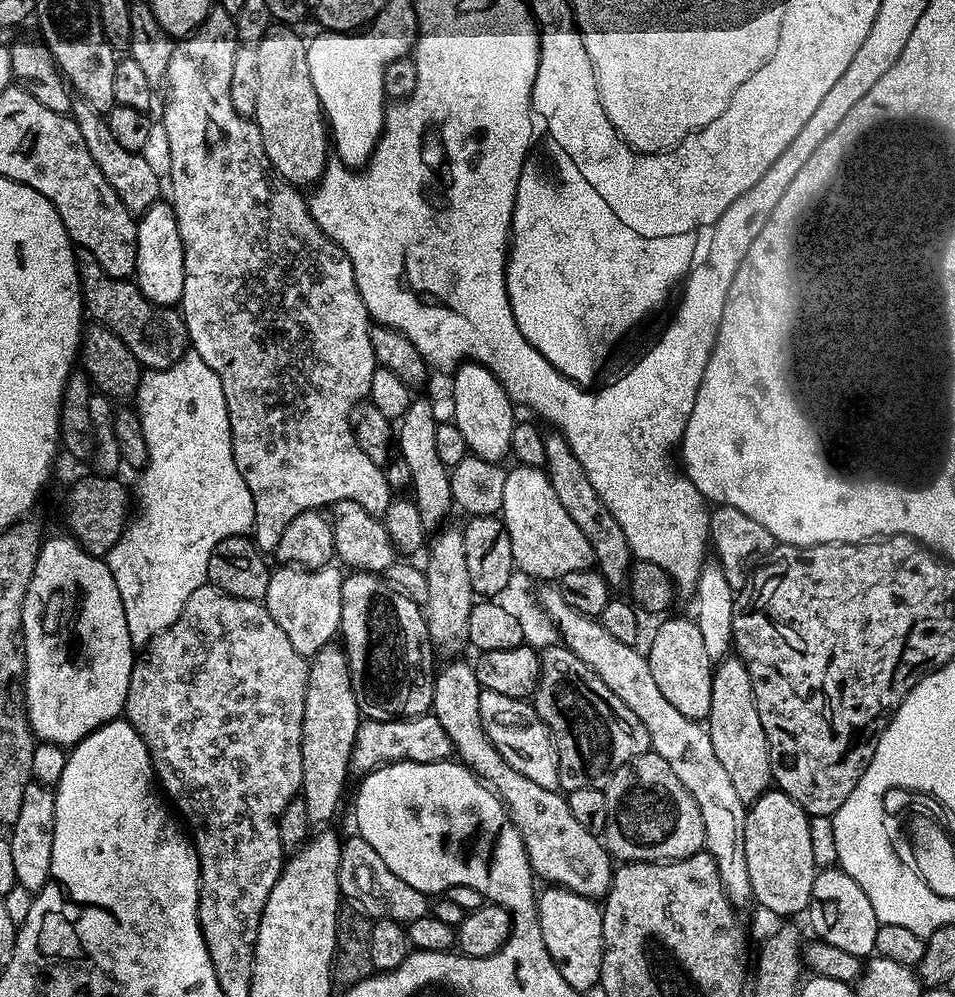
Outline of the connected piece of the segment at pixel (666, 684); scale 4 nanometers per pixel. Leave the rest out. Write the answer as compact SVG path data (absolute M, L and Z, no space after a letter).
M669 615L656 628L652 641L646 647L650 674L658 682L658 690L670 701L674 710L686 714L686 718L707 721L710 714L710 690L714 661L706 654L702 633L695 619Z

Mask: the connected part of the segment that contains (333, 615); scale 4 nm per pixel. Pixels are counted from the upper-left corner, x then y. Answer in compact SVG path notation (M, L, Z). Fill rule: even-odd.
M280 566L275 569L270 578L270 586L266 586L266 594L262 601L267 608L270 618L274 618L274 622L278 622L278 626L282 629L282 634L286 634L286 638L290 638L290 642L294 645L294 650L298 650L298 654L302 654L306 658L311 658L316 655L318 650L322 650L328 644L333 643L337 639L340 630L340 615L342 614L342 582L344 581L345 573L339 567L329 566L326 568L301 568L299 566Z

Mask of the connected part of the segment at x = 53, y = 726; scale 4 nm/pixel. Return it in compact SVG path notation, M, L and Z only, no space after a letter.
M63 535L41 543L32 575L30 592L40 599L40 612L30 616L30 650L24 654L24 706L37 741L68 746L85 740L93 730L123 713L134 645L108 564L90 555L71 535Z

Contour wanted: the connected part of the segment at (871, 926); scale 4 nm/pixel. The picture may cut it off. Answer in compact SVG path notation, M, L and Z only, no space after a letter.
M831 866L817 871L812 887L812 897L808 903L806 919L812 923L815 935L825 940L830 946L838 946L838 950L846 950L846 954L854 954L868 958L876 951L876 930L878 921L874 914L874 906L870 906L870 898L839 866Z

